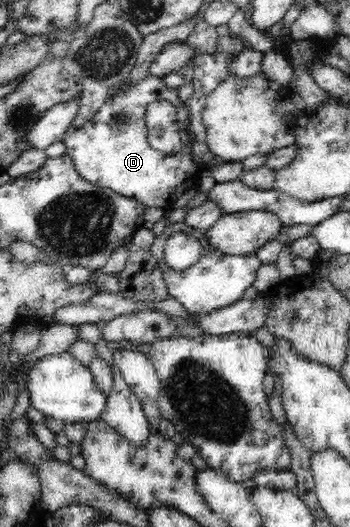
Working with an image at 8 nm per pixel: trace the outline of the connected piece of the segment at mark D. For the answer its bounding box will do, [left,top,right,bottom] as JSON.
[61,74,200,209]

